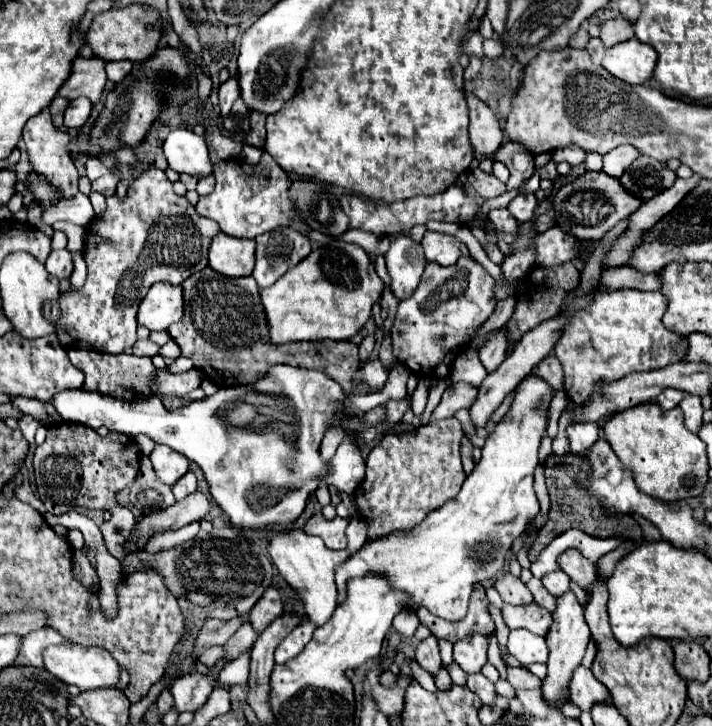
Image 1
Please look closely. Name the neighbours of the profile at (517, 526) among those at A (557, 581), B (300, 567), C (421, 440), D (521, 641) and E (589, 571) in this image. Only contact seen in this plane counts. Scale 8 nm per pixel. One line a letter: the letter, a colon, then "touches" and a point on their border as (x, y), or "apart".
A: apart
B: touches (335, 579)
C: touches (425, 517)
D: apart
E: apart

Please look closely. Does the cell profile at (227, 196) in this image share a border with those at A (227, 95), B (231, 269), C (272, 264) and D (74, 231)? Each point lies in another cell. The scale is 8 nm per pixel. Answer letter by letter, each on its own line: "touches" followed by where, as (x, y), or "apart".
A: apart
B: touches (236, 237)
C: touches (282, 225)
D: apart

